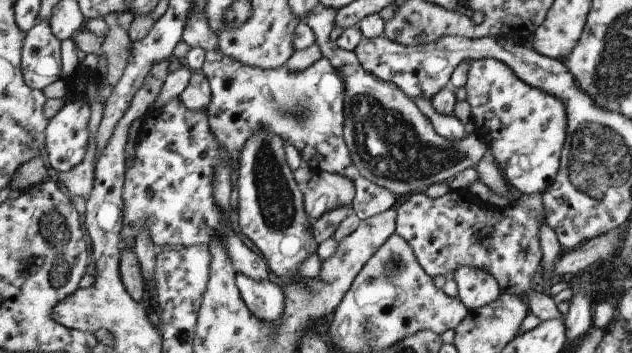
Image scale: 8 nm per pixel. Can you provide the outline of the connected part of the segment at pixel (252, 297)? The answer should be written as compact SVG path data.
M235 273L235 285L248 312L266 324L278 324L284 312L284 296L280 287L268 279L252 280Z

